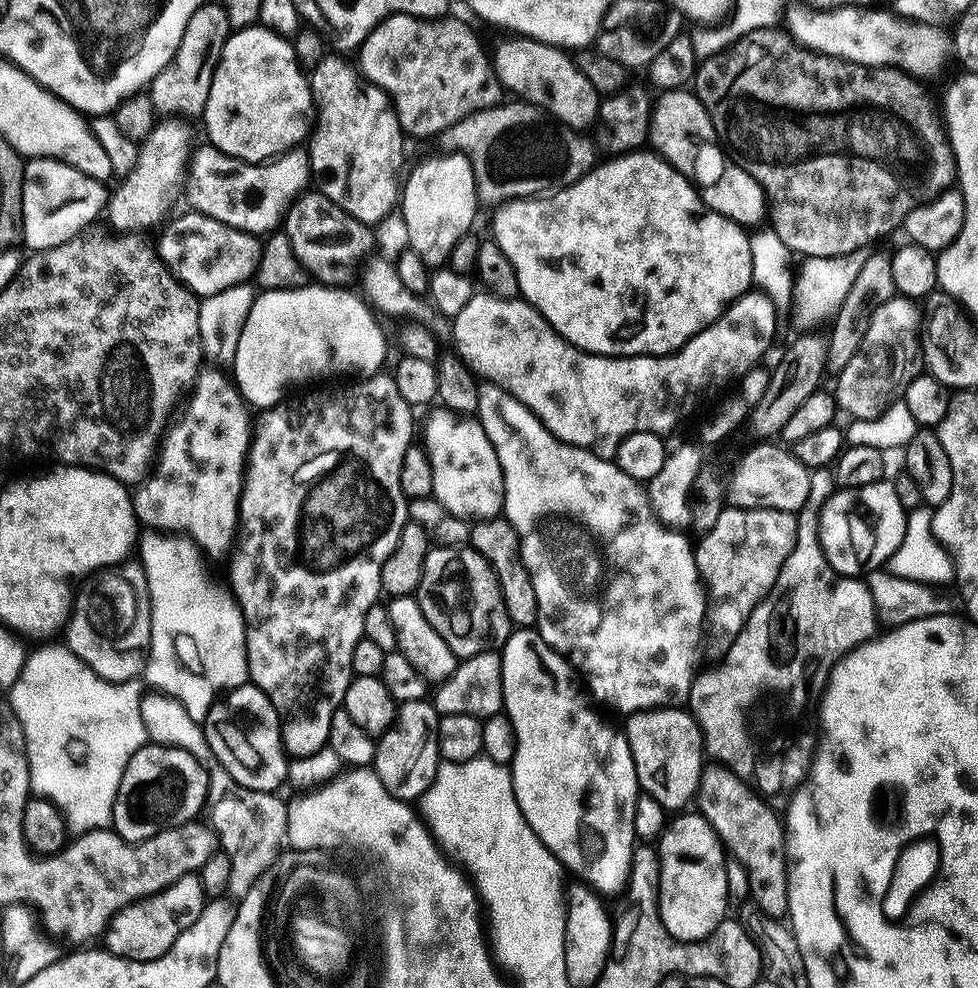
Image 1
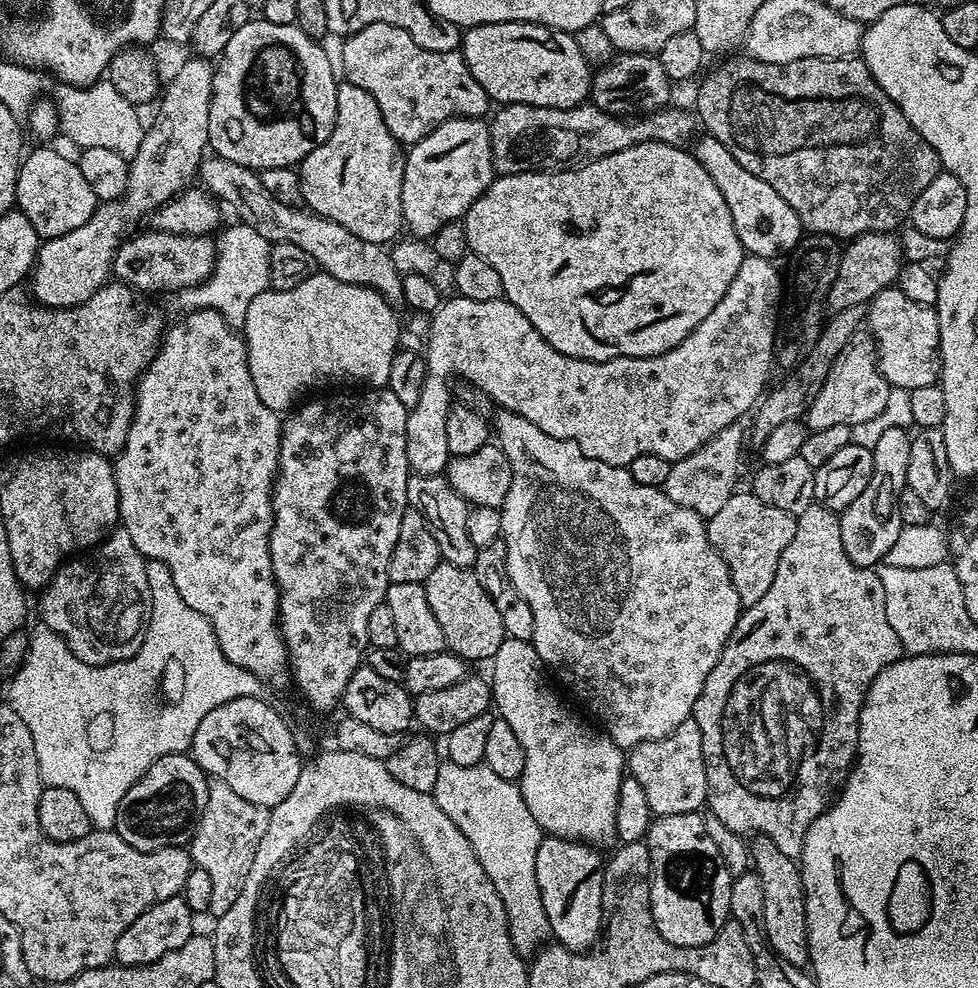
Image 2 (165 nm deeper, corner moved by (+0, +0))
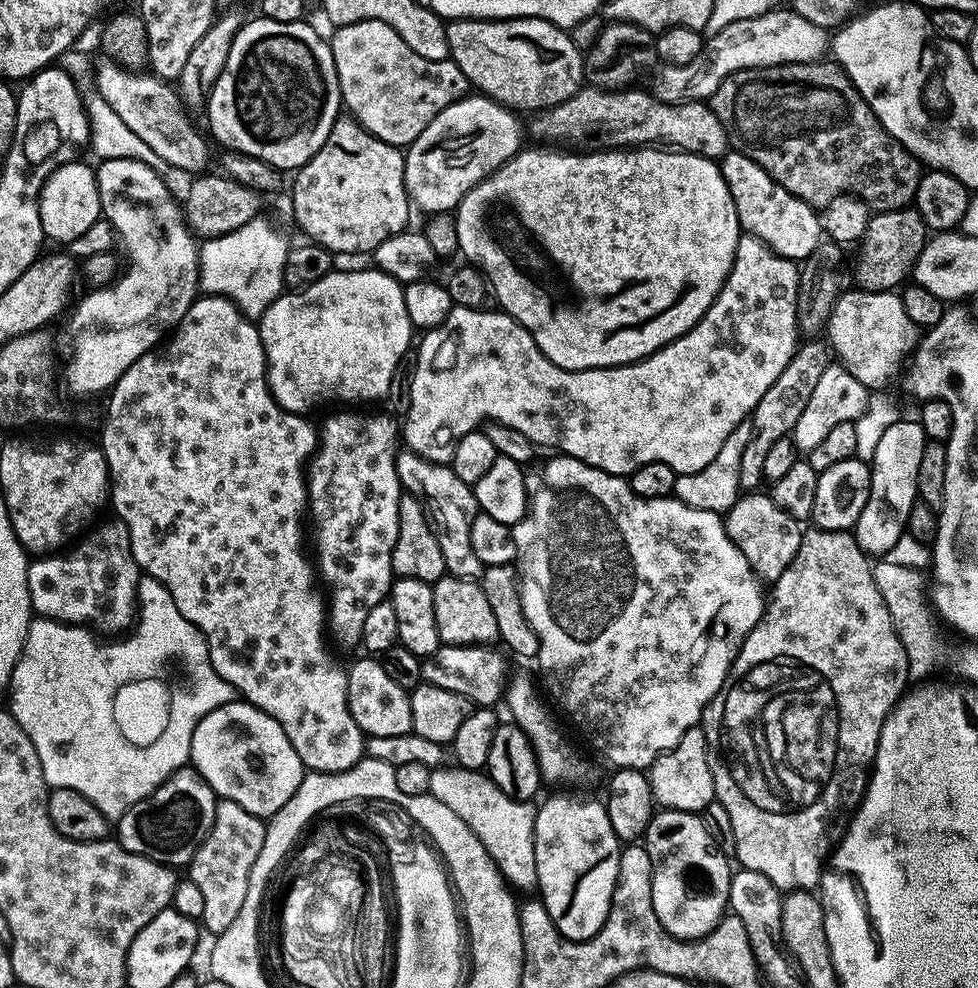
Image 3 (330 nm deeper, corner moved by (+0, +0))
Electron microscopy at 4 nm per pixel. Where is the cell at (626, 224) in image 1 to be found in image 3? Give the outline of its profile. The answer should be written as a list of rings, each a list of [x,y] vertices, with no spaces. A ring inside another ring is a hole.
[[[636,146],[631,150],[588,150],[585,151],[588,152],[585,156],[579,156],[576,153],[579,151],[576,150],[568,150],[572,152],[551,152],[548,148],[527,148],[525,147],[517,152],[512,159],[506,161],[497,172],[493,172],[492,175],[486,177],[481,184],[474,185],[454,210],[458,242],[460,243],[459,251],[462,253],[462,256],[464,252],[465,258],[468,259],[465,261],[469,265],[475,266],[483,272],[488,280],[488,287],[495,303],[503,311],[507,312],[509,316],[515,318],[531,334],[538,346],[538,350],[542,350],[542,354],[546,354],[546,358],[550,358],[550,362],[554,362],[560,368],[569,368],[572,372],[586,370],[587,368],[612,368],[616,364],[632,364],[636,360],[644,360],[650,354],[658,351],[658,349],[664,348],[670,342],[677,340],[682,334],[689,332],[704,317],[706,310],[715,302],[717,294],[726,282],[726,278],[732,269],[732,263],[736,260],[736,247],[742,235],[738,210],[734,206],[734,198],[730,198],[730,190],[722,178],[719,163],[715,160],[707,160],[704,156],[695,156],[689,152],[681,152],[679,150],[665,150],[660,146]]]

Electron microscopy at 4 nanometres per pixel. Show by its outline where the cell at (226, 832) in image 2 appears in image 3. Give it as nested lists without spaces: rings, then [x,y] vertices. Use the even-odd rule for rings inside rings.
[[[220,800],[217,803],[210,834],[206,834],[192,863],[186,868],[187,879],[192,880],[202,894],[203,927],[208,927],[212,934],[224,932],[226,926],[230,926],[230,922],[238,918],[238,910],[242,910],[242,902],[246,902],[250,870],[254,870],[258,854],[262,854],[262,842],[265,838],[266,824],[261,817],[242,810],[242,806],[238,806],[236,802]]]

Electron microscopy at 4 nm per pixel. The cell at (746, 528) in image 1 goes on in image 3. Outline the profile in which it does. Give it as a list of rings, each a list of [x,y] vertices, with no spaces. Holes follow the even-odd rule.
[[[744,494],[734,507],[723,517],[724,529],[738,550],[750,562],[757,577],[764,582],[775,582],[790,566],[794,554],[798,554],[802,535],[801,521],[794,519],[786,510],[782,510],[772,501],[771,495]]]

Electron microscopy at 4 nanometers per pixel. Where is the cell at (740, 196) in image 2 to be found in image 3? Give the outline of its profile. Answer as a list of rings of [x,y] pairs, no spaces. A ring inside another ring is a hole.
[[[729,150],[719,161],[720,173],[730,190],[730,198],[734,198],[734,206],[738,210],[741,229],[747,235],[756,236],[773,252],[793,262],[807,260],[822,243],[824,236],[820,226],[819,213],[810,205],[790,194],[783,188],[758,162],[743,156],[738,150]]]

